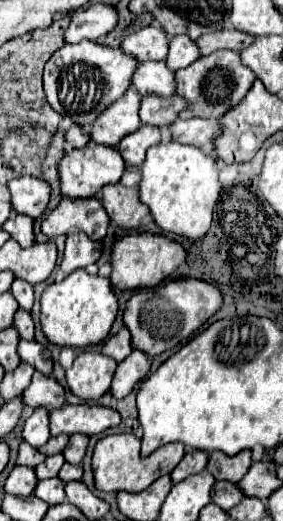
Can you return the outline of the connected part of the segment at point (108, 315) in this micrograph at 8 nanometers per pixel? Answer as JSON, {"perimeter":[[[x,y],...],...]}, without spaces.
{"perimeter":[[[77,269],[59,283],[51,283],[41,297],[41,327],[45,337],[61,347],[87,347],[103,341],[117,317],[119,301],[109,277]]]}

